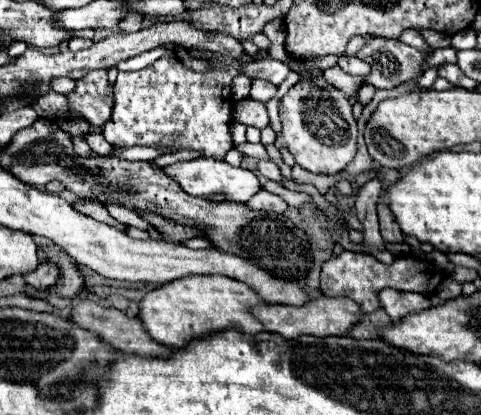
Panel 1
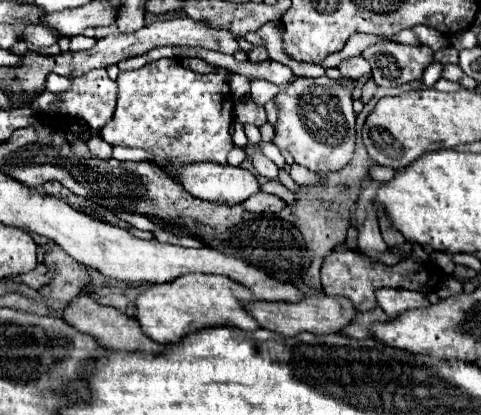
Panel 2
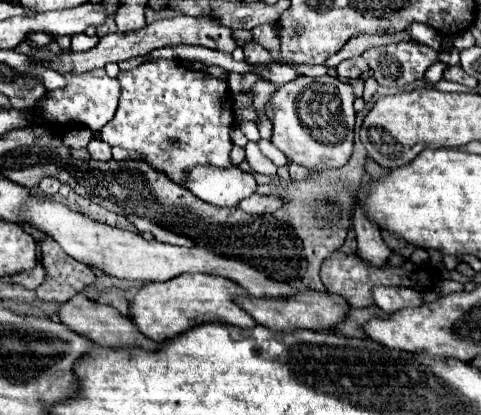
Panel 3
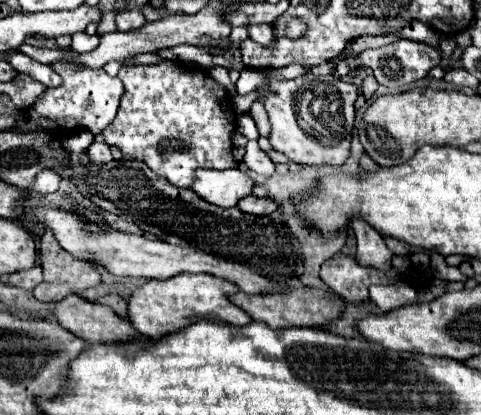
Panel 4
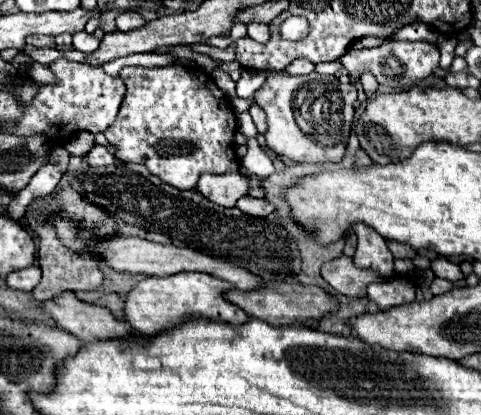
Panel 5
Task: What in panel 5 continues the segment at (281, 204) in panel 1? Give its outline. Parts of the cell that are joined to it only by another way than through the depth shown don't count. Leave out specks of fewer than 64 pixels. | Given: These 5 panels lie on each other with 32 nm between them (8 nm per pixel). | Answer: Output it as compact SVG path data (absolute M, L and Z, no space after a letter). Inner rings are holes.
M244 196L238 200L236 204L244 214L250 214L250 216L258 216L258 218L264 218L268 216L270 212L274 212L274 206L266 200L258 200L258 198L252 198L252 196Z

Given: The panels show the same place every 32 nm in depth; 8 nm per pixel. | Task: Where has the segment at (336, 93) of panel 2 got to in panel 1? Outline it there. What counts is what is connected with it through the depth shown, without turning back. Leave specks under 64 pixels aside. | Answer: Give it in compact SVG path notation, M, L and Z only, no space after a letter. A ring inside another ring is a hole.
M300 80L296 86L288 90L288 94L280 102L280 122L282 122L282 136L276 140L280 148L288 148L288 152L294 156L296 164L312 174L338 174L342 172L352 158L356 156L356 120L352 118L352 106L348 98L330 86L324 80Z

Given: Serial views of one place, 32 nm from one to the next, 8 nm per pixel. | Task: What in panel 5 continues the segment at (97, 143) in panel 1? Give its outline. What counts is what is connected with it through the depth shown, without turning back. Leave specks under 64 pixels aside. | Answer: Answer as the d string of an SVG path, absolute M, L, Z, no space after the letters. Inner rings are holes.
M94 144L92 150L88 152L88 162L90 166L108 166L108 164L114 164L114 156L106 150L106 146Z

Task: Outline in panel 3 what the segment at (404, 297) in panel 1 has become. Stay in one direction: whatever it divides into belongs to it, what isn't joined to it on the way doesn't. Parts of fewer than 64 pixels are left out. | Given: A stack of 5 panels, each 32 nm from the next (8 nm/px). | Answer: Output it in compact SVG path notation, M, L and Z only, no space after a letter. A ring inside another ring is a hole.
M378 286L372 290L376 306L380 306L386 314L394 314L402 308L416 308L422 306L422 294L412 288L404 286Z

